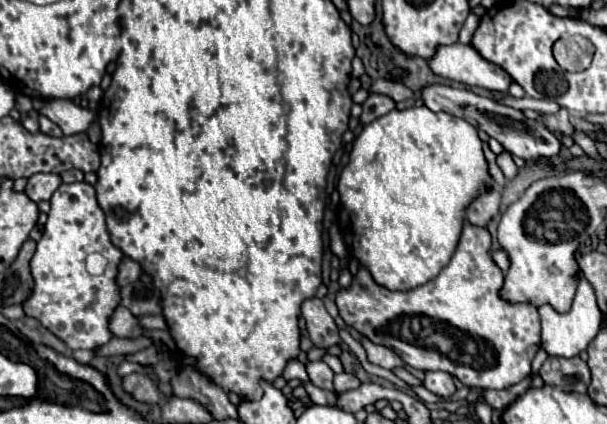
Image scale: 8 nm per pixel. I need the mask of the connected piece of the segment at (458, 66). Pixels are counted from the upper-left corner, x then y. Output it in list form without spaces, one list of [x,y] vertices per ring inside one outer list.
[[[459,42],[451,46],[441,46],[437,54],[429,60],[429,66],[435,74],[443,78],[503,94],[509,92],[509,84],[513,82],[501,66],[487,62],[473,46],[465,46]]]

